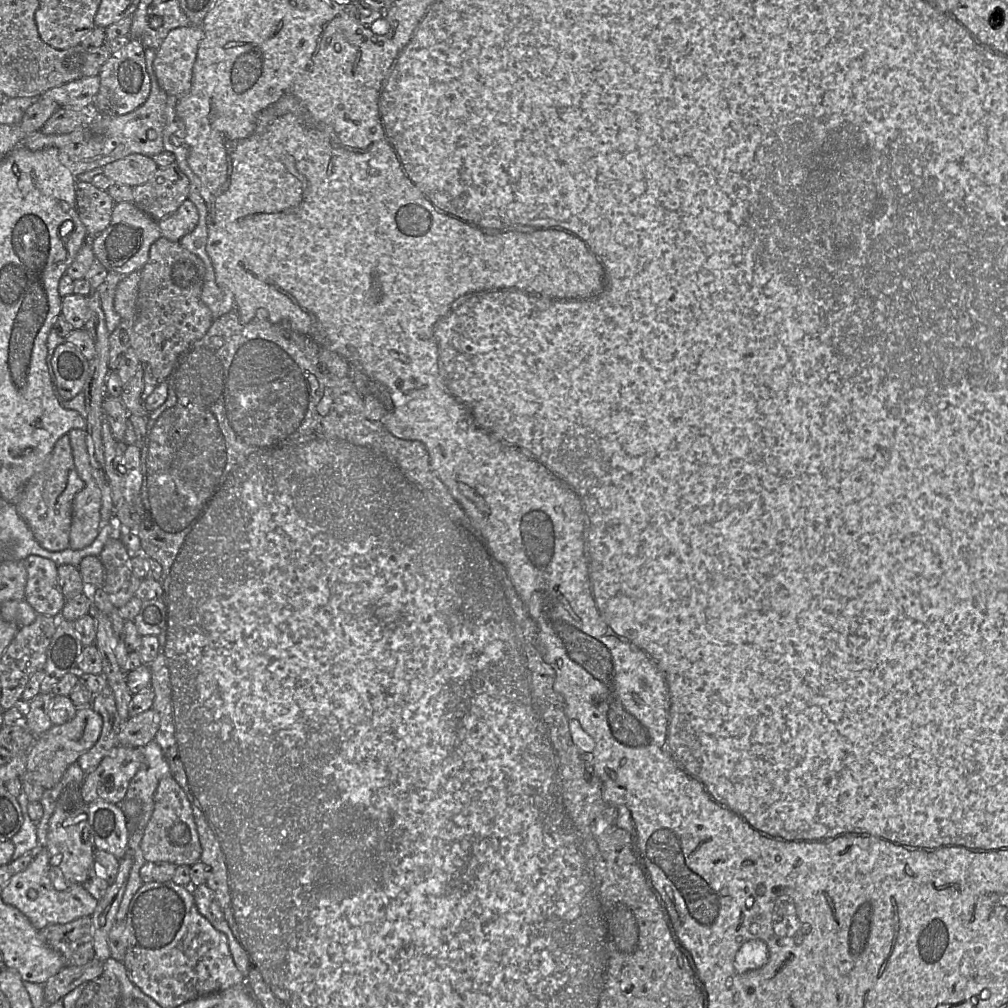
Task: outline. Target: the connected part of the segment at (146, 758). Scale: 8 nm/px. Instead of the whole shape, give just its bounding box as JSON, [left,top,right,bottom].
[125,741,172,828]

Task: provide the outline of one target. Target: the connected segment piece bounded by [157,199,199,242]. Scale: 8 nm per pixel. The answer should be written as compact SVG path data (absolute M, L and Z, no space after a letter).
M186 199L176 212L157 222L161 236L178 242L183 236L194 230L198 219L199 214L195 204L190 199Z

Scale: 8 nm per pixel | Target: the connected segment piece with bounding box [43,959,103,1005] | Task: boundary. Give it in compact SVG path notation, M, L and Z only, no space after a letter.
M93 959L83 966L66 966L43 984L44 1000L51 1005L62 1000L69 992L81 984L100 977L103 974L103 962Z

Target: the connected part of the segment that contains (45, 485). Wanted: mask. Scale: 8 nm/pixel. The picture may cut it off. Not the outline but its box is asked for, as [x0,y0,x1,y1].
[15,435,83,552]

